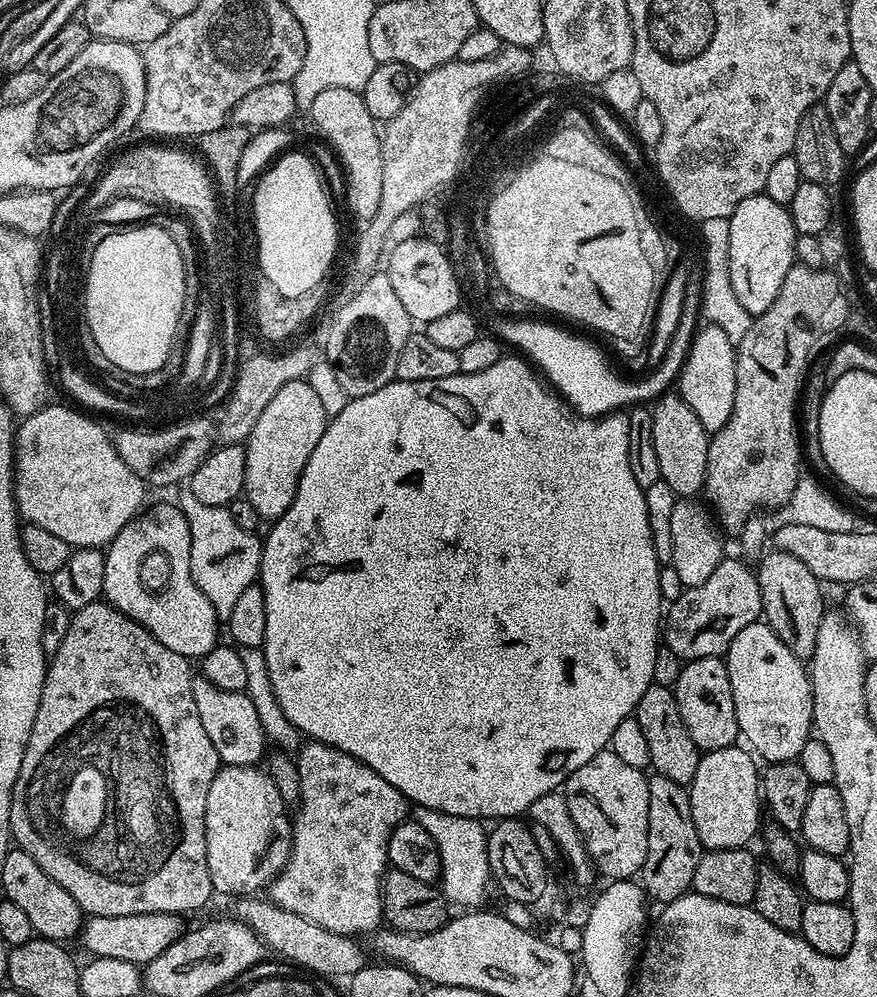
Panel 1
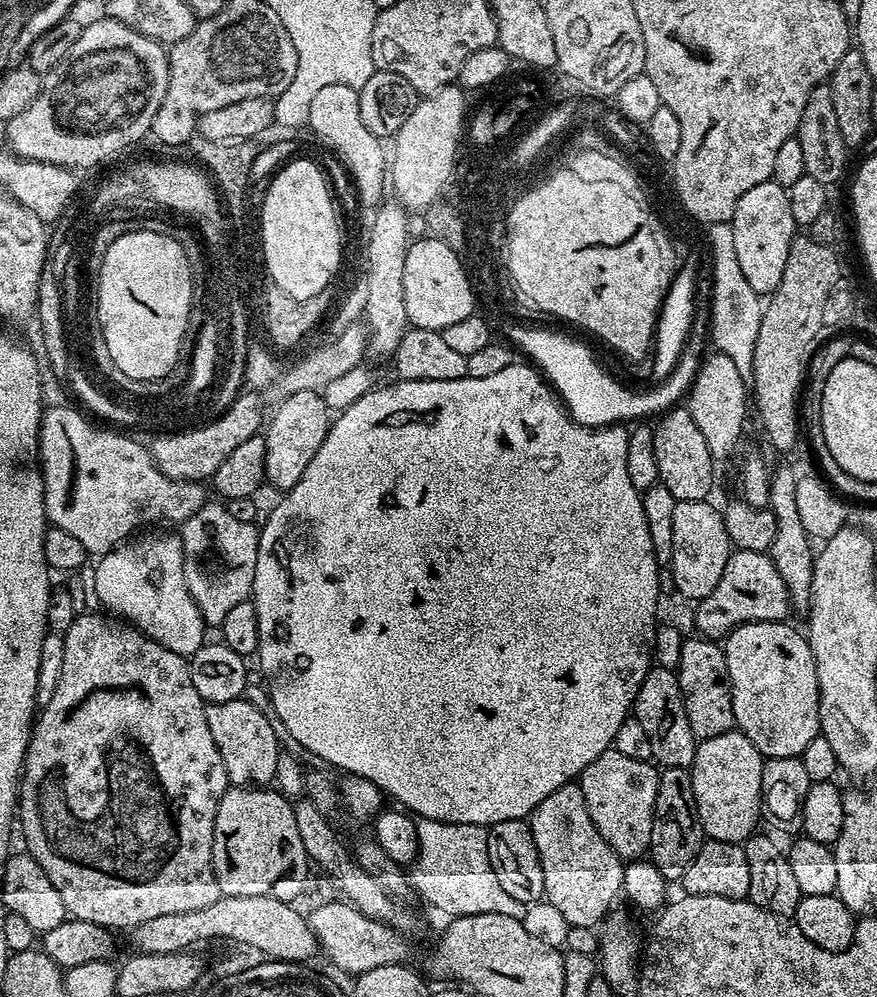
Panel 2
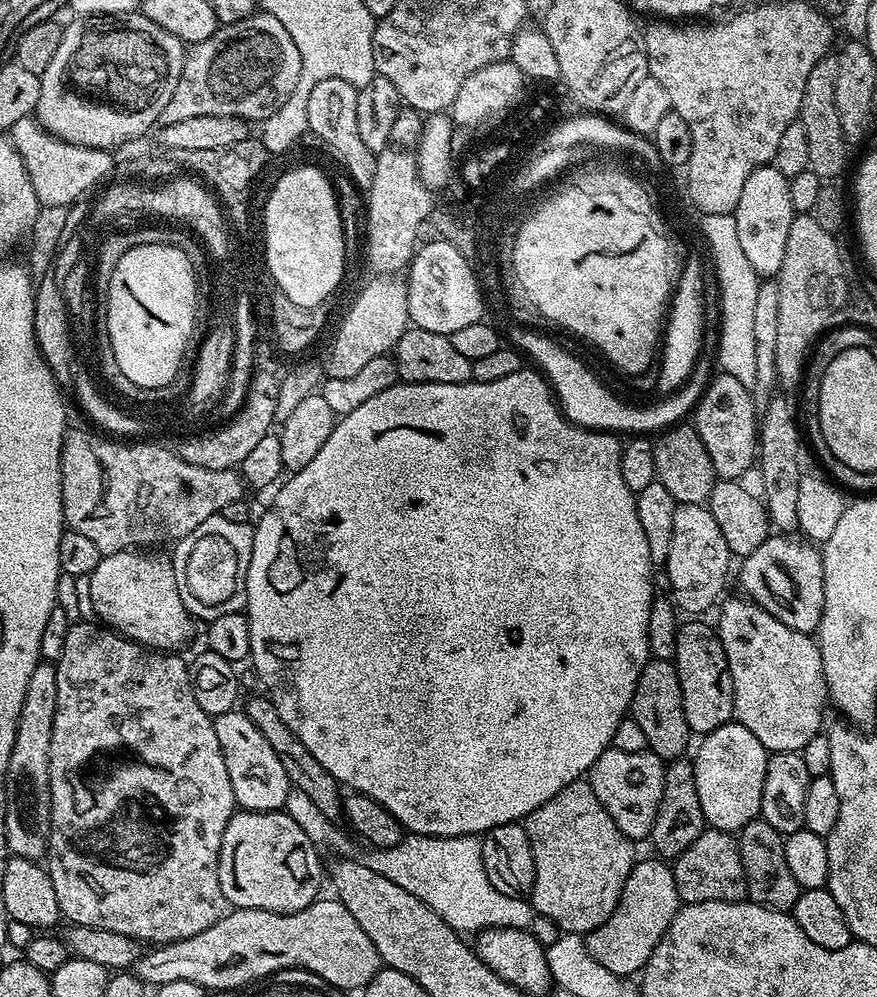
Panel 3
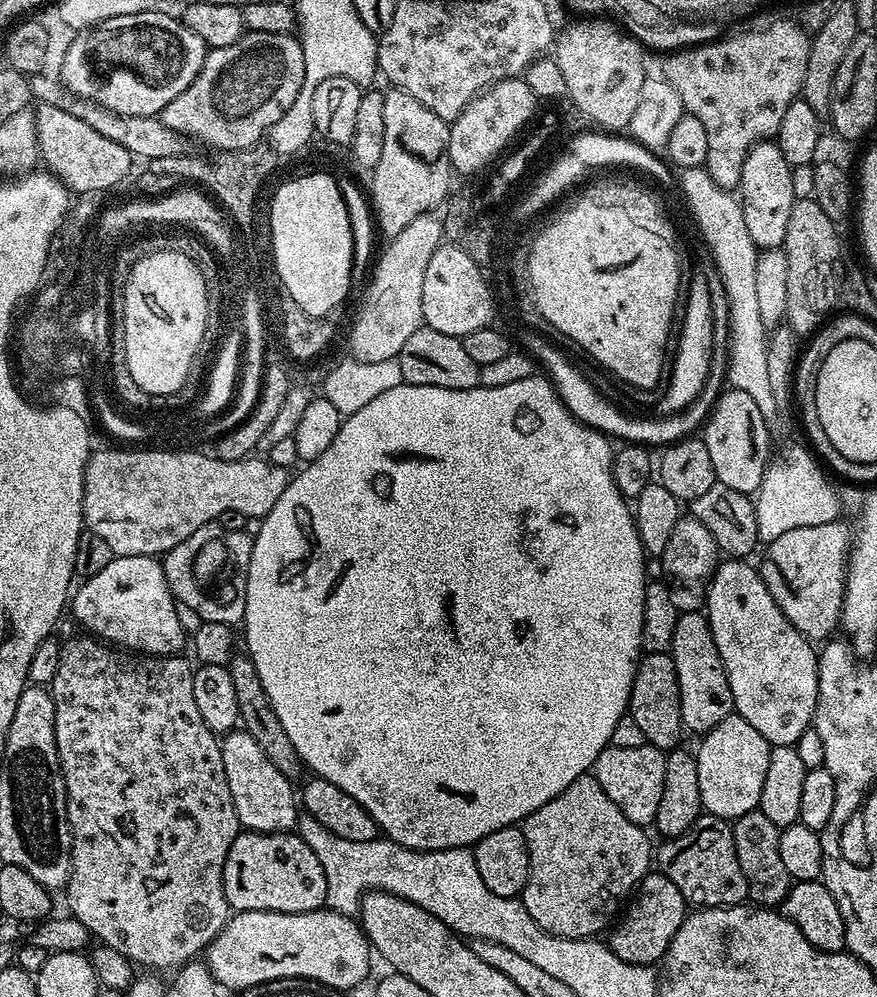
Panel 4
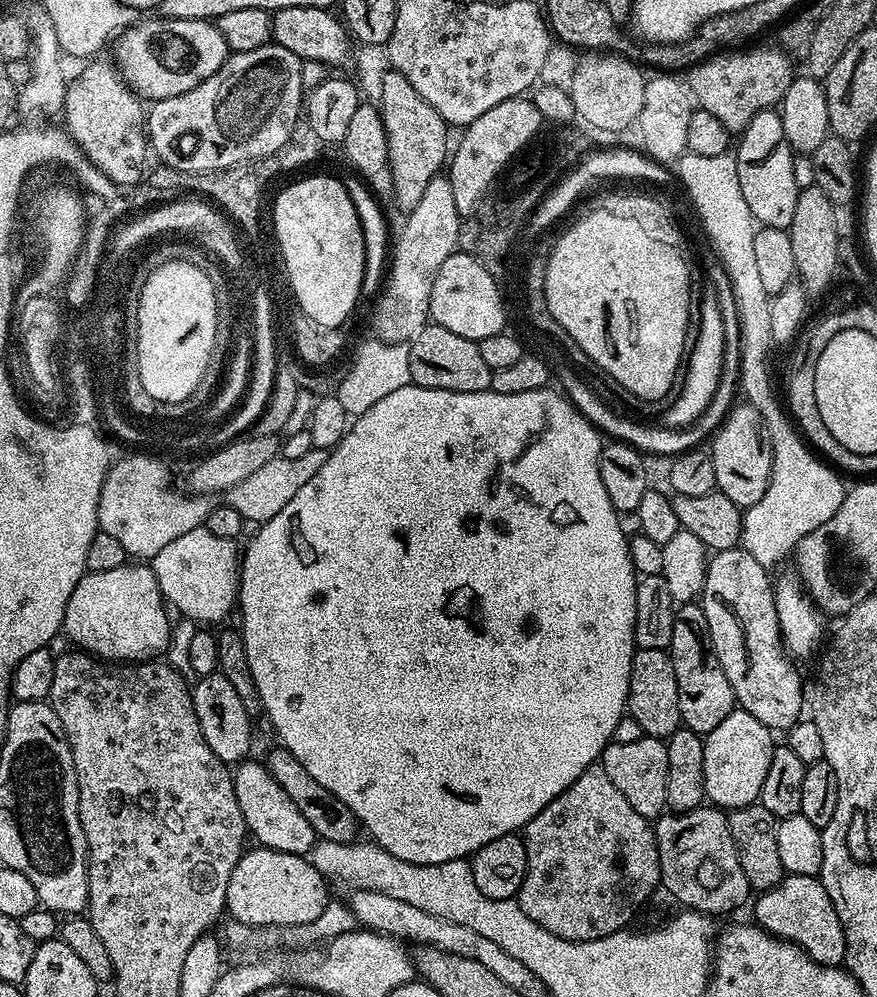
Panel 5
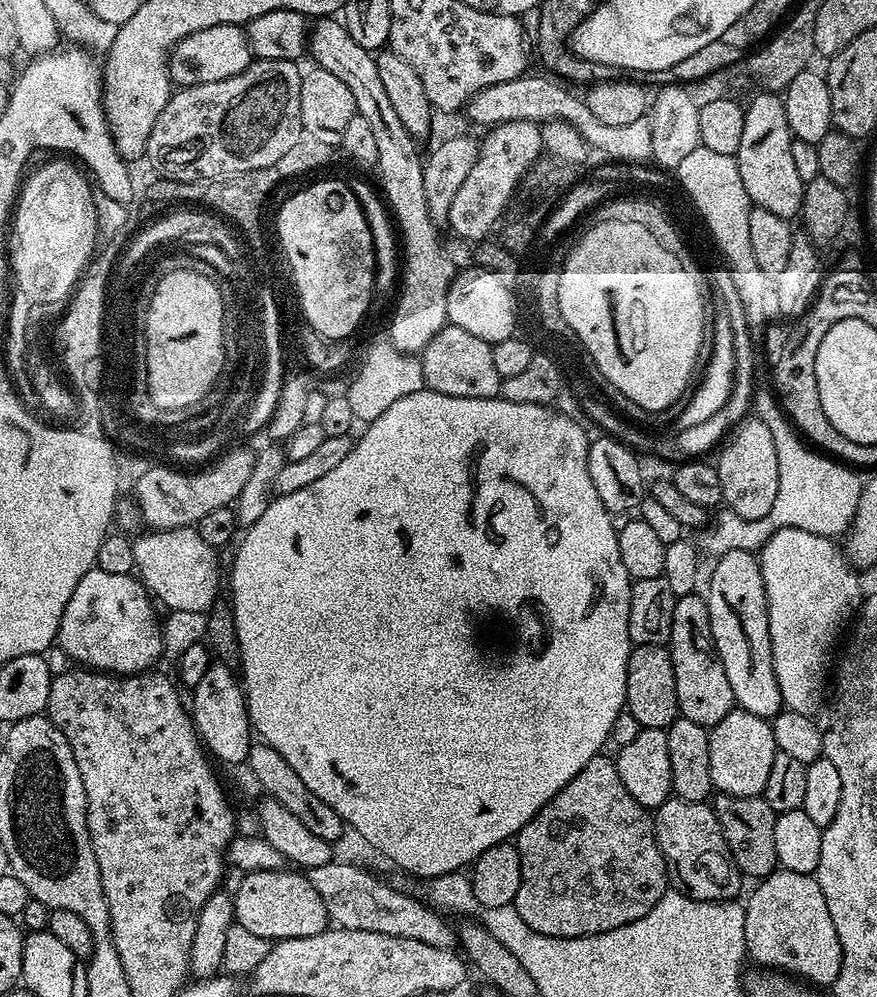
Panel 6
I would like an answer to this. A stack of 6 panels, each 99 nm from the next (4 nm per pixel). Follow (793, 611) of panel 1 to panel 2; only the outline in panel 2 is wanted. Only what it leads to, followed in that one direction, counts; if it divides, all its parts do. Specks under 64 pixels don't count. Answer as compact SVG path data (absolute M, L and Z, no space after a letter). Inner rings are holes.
M780 468L771 473L769 482L768 508L776 519L776 537L770 549L770 555L782 582L786 582L788 598L793 609L807 609L812 602L812 562L814 559L813 541L802 526L802 517L798 515L798 493L801 485L796 485L796 472L792 468Z

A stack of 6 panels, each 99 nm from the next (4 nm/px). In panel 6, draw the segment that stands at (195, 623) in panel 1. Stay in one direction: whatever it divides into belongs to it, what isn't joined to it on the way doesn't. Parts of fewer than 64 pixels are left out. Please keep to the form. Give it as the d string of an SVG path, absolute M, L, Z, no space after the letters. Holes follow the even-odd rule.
M95 567L87 572L74 586L74 594L70 594L70 602L66 602L66 610L62 614L58 647L66 650L69 661L77 665L109 674L135 674L146 672L153 667L156 659L163 653L161 625L156 620L156 612L152 609L153 597L135 575L106 574L106 570Z

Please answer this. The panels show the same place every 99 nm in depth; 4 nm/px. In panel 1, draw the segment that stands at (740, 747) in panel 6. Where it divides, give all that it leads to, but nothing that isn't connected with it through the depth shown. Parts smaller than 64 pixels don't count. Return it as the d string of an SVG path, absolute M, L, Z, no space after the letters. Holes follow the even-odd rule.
M744 746L723 748L701 755L698 770L688 788L694 830L698 830L701 849L730 850L751 845L751 840L760 828L760 812L762 816L761 773L758 768L756 772L755 763L757 761L753 753Z

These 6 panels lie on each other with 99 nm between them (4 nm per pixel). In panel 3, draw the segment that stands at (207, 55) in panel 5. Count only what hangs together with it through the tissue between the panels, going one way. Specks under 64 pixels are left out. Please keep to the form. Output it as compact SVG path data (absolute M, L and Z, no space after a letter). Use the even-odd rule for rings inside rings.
M140 10L125 12L122 16L86 16L72 19L76 20L63 25L64 33L62 34L62 42L58 42L58 51L54 54L50 66L46 66L46 70L40 76L40 93L34 115L40 121L40 125L44 127L45 132L52 133L59 140L65 140L67 144L115 150L128 139L138 139L145 135L149 131L148 127L155 120L159 121L163 117L166 102L170 102L170 98L174 98L174 86L178 86L178 78L182 78L186 46L181 40L174 38L174 34L170 34L170 30L162 30L162 26L150 22L150 18L146 18L143 11Z

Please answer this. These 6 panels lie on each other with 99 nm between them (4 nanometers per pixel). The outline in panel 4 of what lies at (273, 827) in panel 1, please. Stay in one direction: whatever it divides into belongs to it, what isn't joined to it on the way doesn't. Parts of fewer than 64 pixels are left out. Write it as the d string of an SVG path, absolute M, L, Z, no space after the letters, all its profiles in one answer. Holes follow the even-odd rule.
M241 831L226 854L224 893L229 909L236 912L270 910L298 914L325 907L326 874L314 850L299 834Z

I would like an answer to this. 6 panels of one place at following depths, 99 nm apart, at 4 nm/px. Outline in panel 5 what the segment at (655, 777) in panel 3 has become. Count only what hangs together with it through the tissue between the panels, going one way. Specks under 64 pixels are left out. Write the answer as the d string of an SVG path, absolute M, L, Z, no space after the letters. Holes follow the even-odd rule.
M644 735L638 742L607 744L598 764L606 770L610 782L623 794L626 802L630 802L630 806L638 810L638 814L656 818L668 808L666 798L668 746L663 739Z

